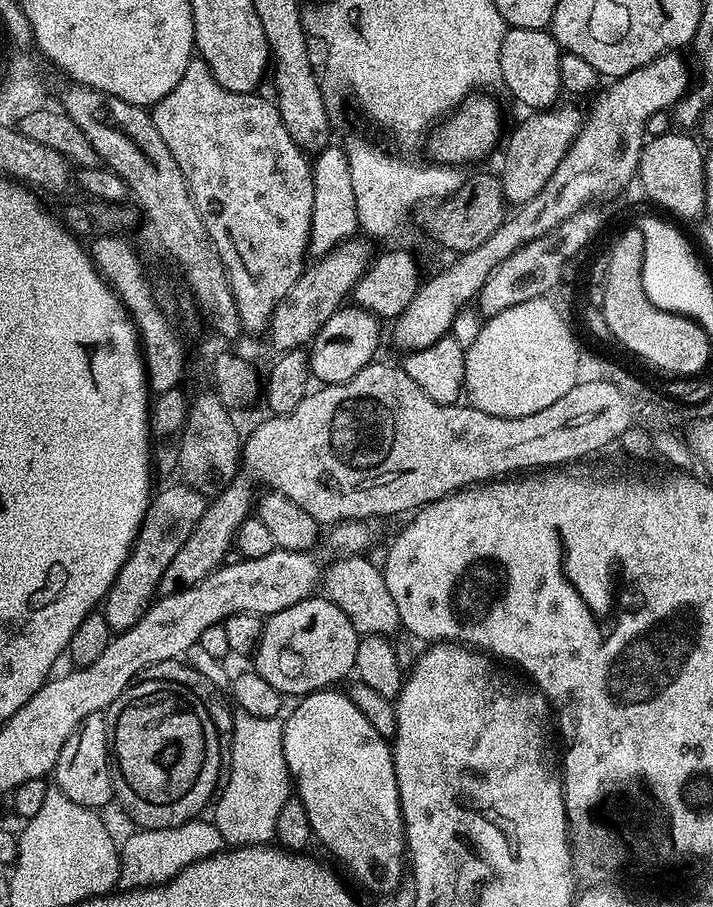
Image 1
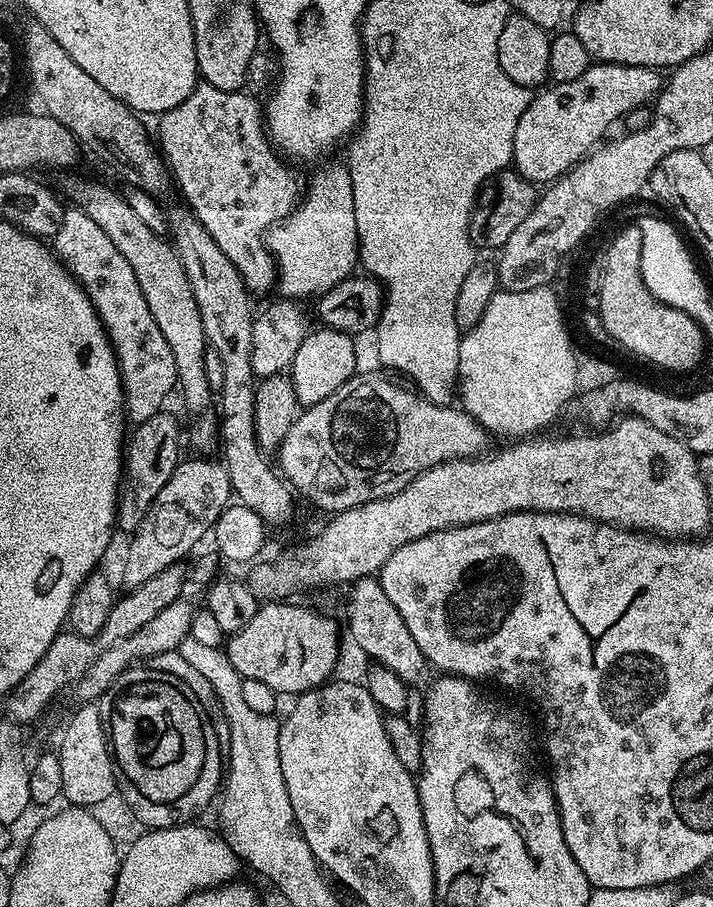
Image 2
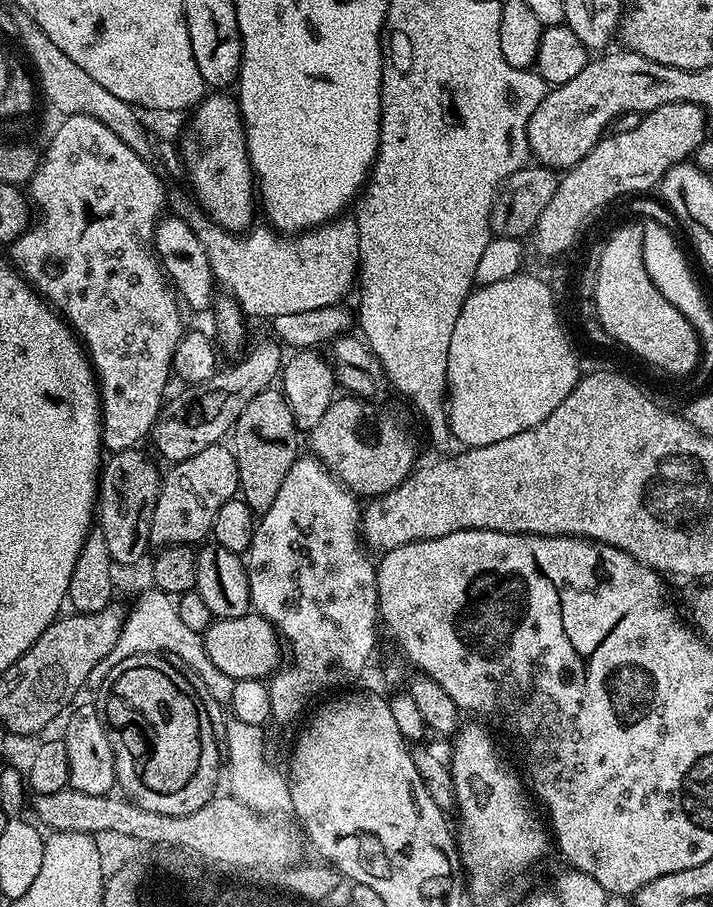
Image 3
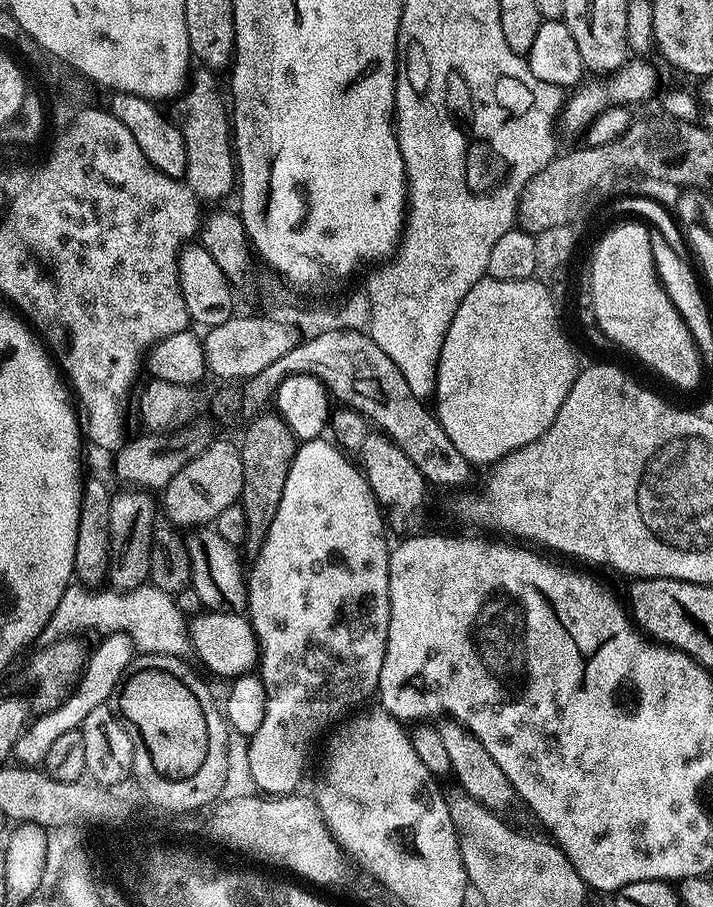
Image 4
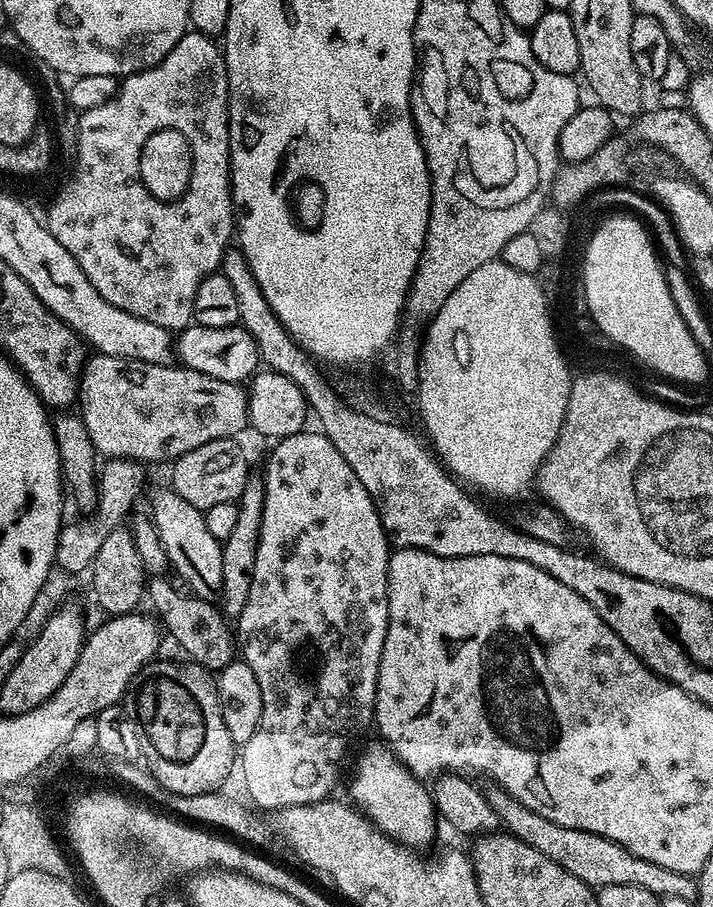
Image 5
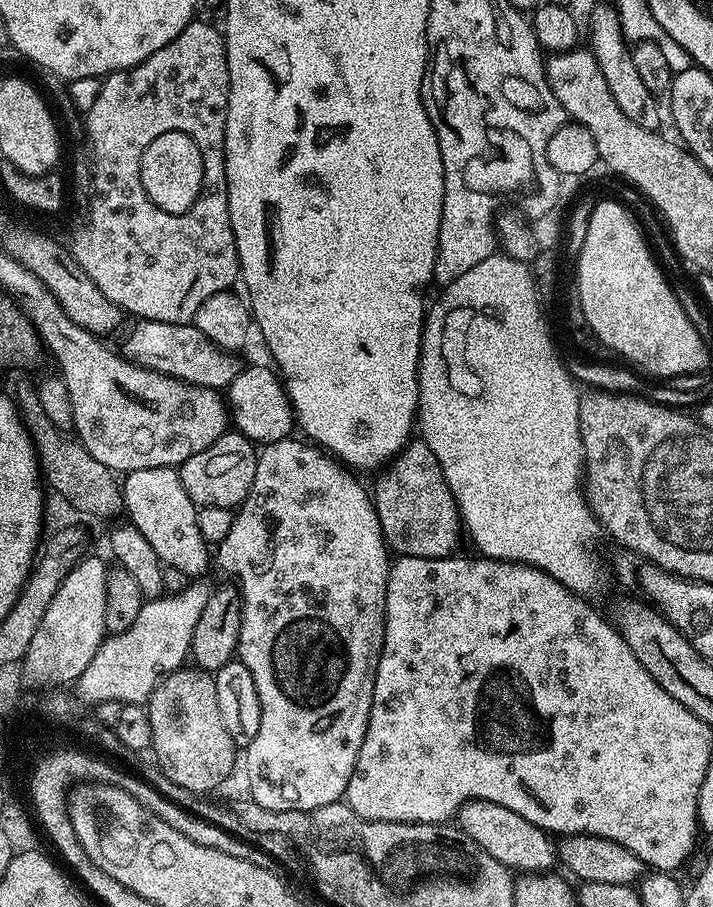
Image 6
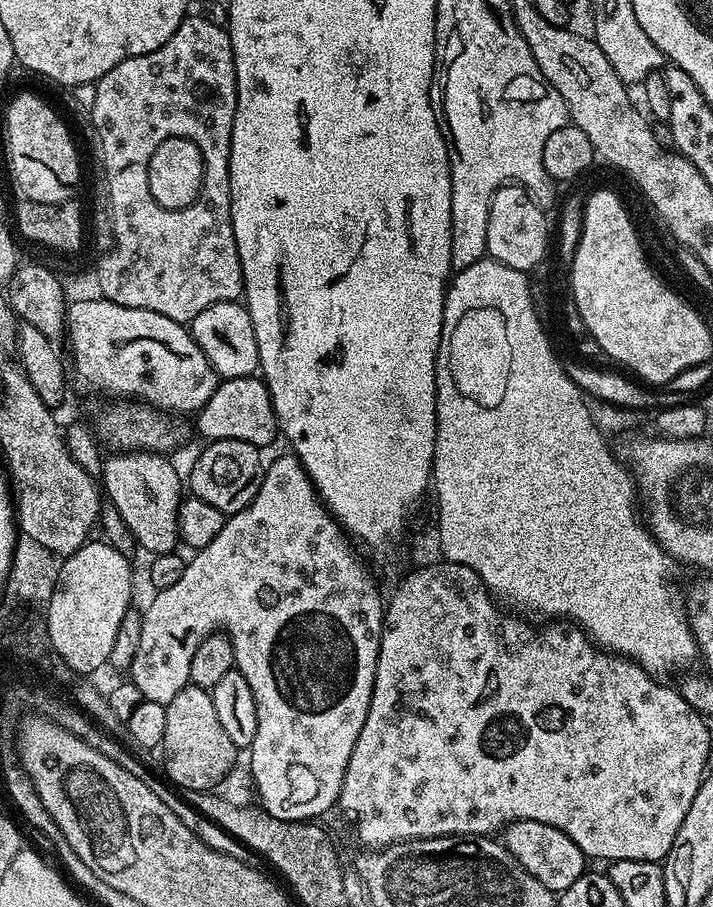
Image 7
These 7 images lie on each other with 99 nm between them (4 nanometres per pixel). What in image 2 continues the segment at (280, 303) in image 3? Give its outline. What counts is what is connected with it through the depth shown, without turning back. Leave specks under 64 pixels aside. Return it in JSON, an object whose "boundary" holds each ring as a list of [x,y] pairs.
{"boundary":[[[332,164],[330,166],[326,166],[320,169],[312,178],[312,182],[310,184],[310,190],[306,192],[305,198],[303,201],[297,205],[295,211],[293,211],[290,215],[286,217],[284,220],[280,220],[279,223],[275,224],[271,230],[268,231],[265,236],[265,244],[268,247],[268,251],[276,260],[277,265],[277,283],[276,288],[280,293],[281,297],[285,299],[299,299],[304,300],[306,296],[312,296],[311,298],[321,296],[325,292],[328,292],[334,286],[338,284],[340,281],[344,281],[348,279],[349,276],[355,271],[355,267],[357,267],[359,261],[359,244],[357,242],[357,223],[355,221],[355,213],[354,213],[354,196],[355,196],[355,188],[353,186],[352,181],[350,181],[350,174],[347,170],[347,167],[343,164]]]}

